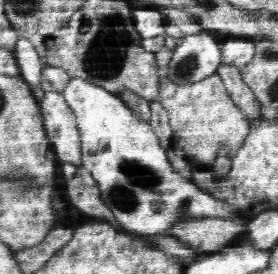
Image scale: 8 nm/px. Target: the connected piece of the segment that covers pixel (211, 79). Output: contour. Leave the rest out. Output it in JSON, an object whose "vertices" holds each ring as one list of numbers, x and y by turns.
{"vertices":[[167,68,160,69,159,73,160,102,170,115,173,132,171,146,184,153,189,164,196,166,212,166,220,154,233,158,244,144,251,123,231,100,223,78,214,73,200,82,179,84,170,77]]}

